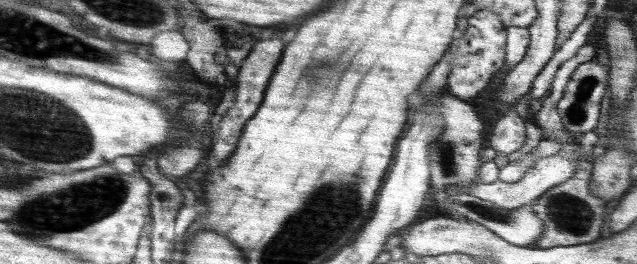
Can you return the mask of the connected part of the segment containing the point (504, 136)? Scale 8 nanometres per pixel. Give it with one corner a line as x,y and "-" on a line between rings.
516,109
502,112
502,117
494,125
493,133
486,136
487,145
506,156
520,151
526,139
526,123
522,113

